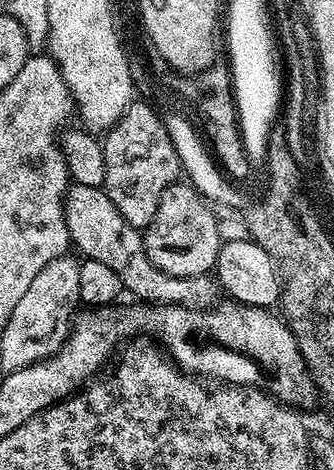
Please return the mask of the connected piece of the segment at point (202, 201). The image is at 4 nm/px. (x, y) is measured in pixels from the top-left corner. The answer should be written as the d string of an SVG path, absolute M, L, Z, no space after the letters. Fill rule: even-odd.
M177 181L162 193L162 201L158 201L158 213L154 213L154 221L143 228L144 248L162 273L170 277L194 277L208 275L215 268L218 249L221 245L216 211L207 199L187 181Z

